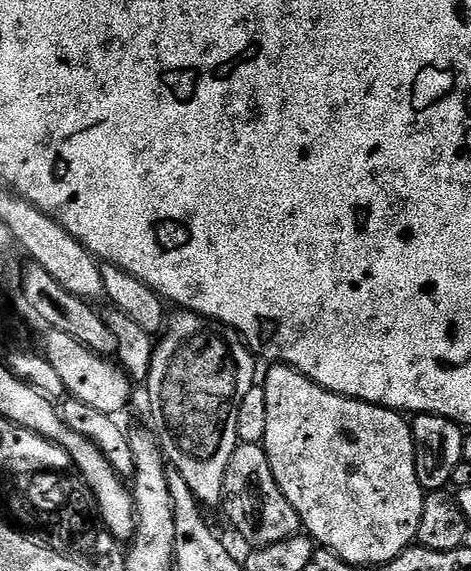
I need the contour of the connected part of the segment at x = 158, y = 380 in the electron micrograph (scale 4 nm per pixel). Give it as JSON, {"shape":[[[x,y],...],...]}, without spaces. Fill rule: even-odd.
{"shape":[[[177,310],[168,317],[160,333],[151,358],[151,374],[147,381],[149,408],[153,411],[153,424],[157,441],[165,453],[165,459],[191,486],[191,494],[206,509],[222,503],[223,478],[227,474],[227,462],[239,443],[237,439],[237,411],[239,402],[247,390],[255,387],[257,364],[249,347],[232,328],[218,326],[194,312]]]}

